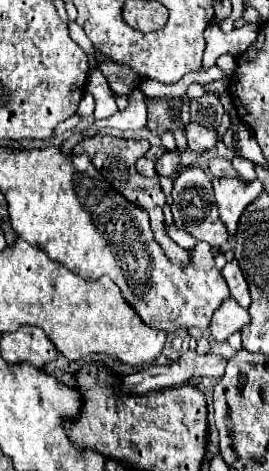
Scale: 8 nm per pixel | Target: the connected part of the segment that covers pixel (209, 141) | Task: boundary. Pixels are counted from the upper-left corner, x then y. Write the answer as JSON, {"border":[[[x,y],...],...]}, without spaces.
{"border":[[[189,124],[185,126],[185,134],[187,134],[187,144],[191,150],[195,152],[205,152],[215,148],[217,144],[217,132],[211,128],[203,128],[199,124]]]}

